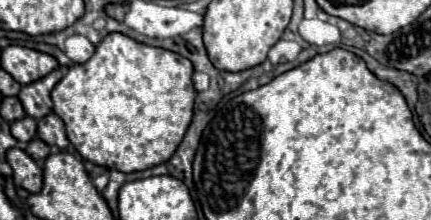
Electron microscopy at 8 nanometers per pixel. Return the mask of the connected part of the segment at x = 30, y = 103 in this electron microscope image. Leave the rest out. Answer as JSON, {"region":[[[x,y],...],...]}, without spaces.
{"region":[[[61,70],[51,72],[47,78],[41,78],[39,82],[33,82],[29,86],[23,86],[19,92],[19,100],[27,112],[27,116],[31,118],[45,118],[47,114],[51,114],[51,90],[53,86],[63,78]]]}

